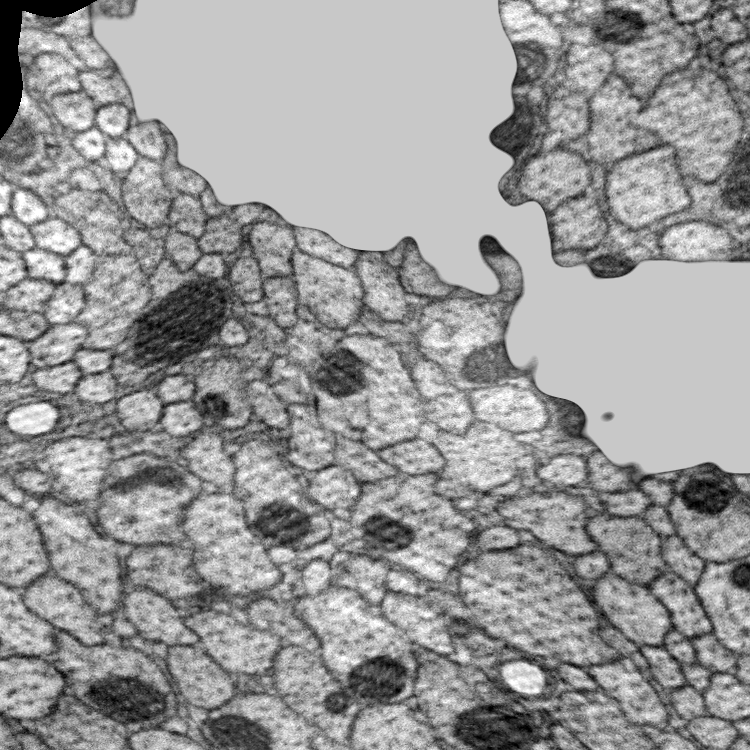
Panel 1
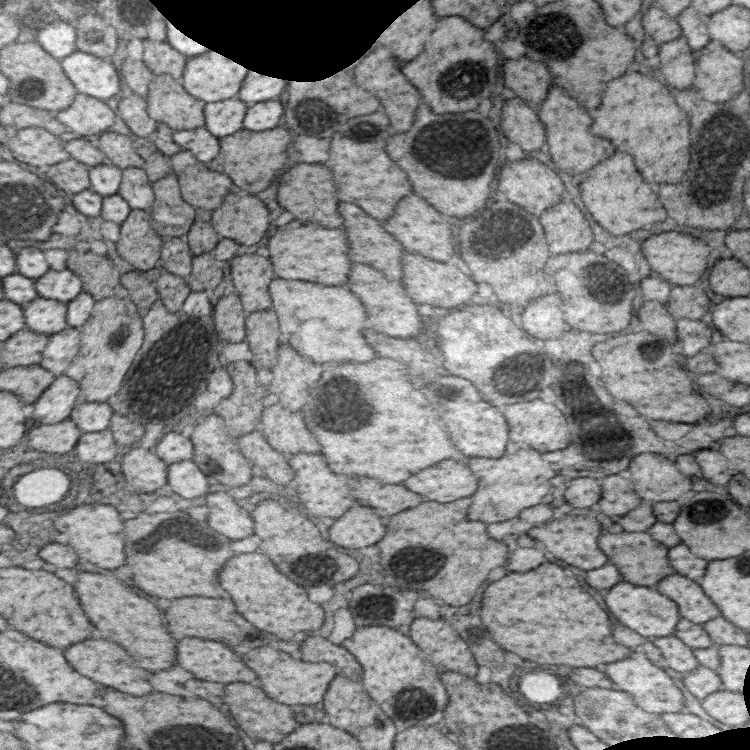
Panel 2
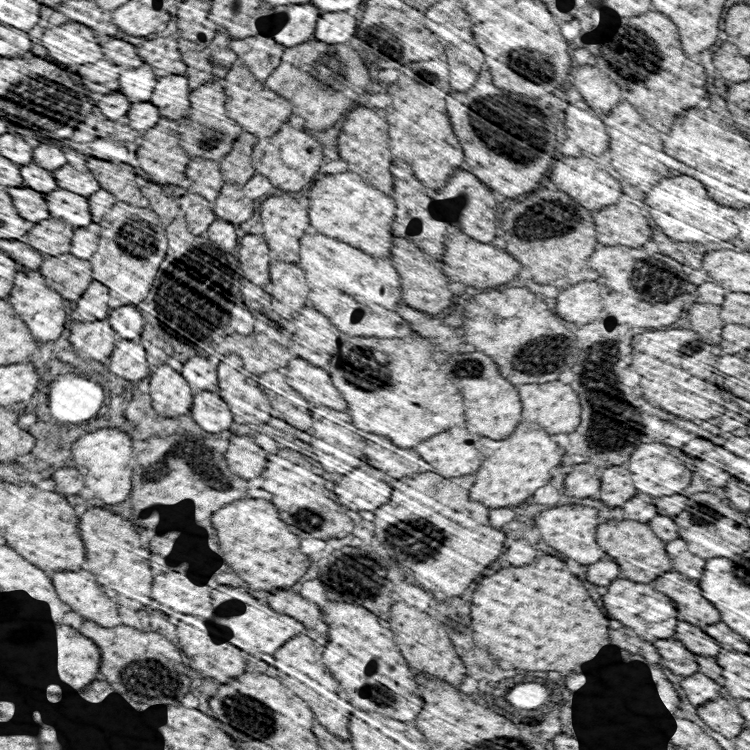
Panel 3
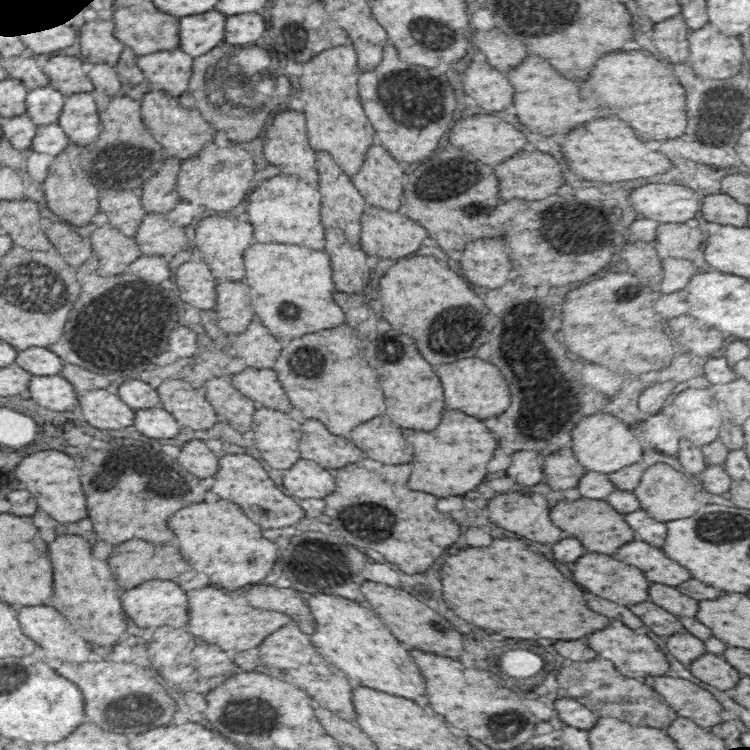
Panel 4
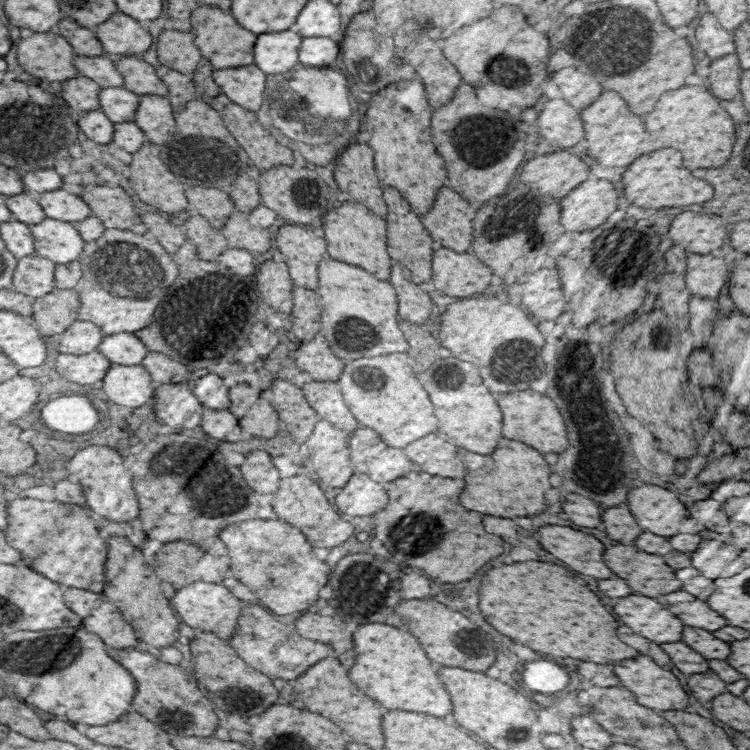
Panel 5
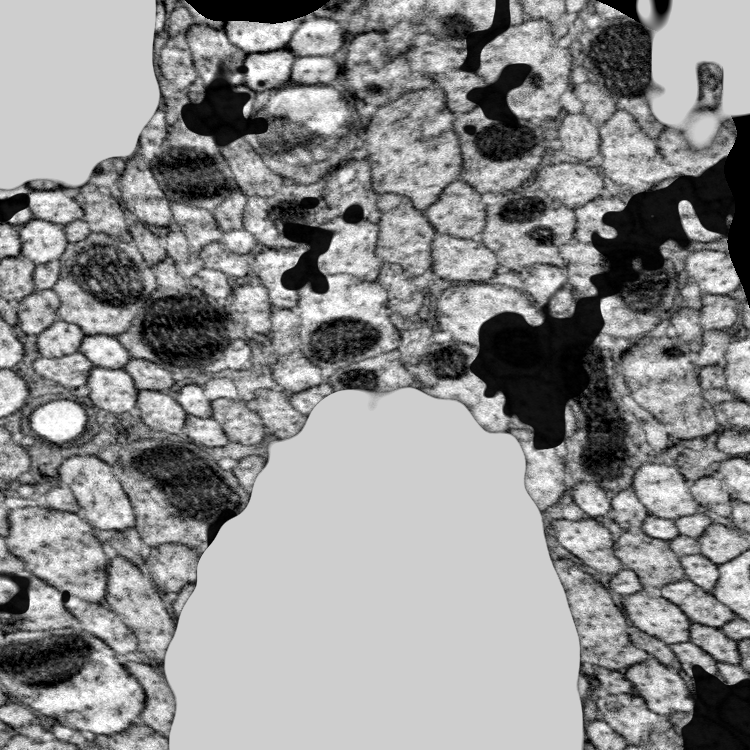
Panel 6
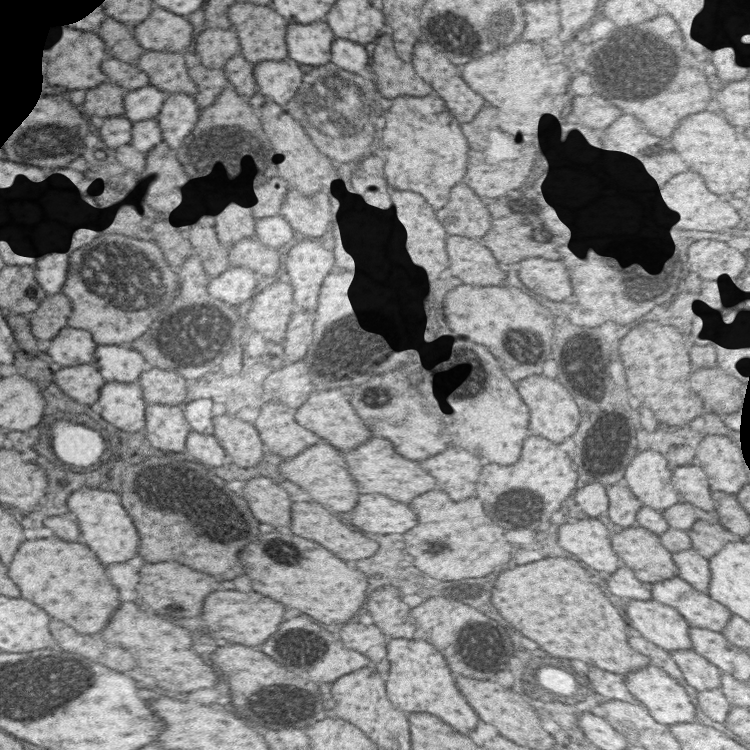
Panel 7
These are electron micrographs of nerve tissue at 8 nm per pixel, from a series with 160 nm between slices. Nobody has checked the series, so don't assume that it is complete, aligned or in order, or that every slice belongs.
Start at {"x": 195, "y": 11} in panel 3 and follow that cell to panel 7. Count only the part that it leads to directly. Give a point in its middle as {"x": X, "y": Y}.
{"x": 216, "y": 46}

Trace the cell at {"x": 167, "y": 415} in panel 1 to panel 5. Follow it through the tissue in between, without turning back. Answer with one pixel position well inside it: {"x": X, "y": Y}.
{"x": 218, "y": 424}

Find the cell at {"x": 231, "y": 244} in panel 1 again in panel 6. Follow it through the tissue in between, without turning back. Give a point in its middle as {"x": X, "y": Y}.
{"x": 217, "y": 257}

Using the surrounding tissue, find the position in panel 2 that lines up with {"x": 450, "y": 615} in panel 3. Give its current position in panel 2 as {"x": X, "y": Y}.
{"x": 467, "y": 619}

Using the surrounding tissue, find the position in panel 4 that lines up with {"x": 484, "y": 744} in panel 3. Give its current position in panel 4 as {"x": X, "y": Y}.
{"x": 484, "y": 711}

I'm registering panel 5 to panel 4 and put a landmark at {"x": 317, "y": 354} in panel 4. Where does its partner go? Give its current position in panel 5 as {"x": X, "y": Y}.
{"x": 375, "y": 371}

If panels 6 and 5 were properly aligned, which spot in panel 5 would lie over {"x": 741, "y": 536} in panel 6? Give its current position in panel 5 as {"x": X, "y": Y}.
{"x": 742, "y": 554}

